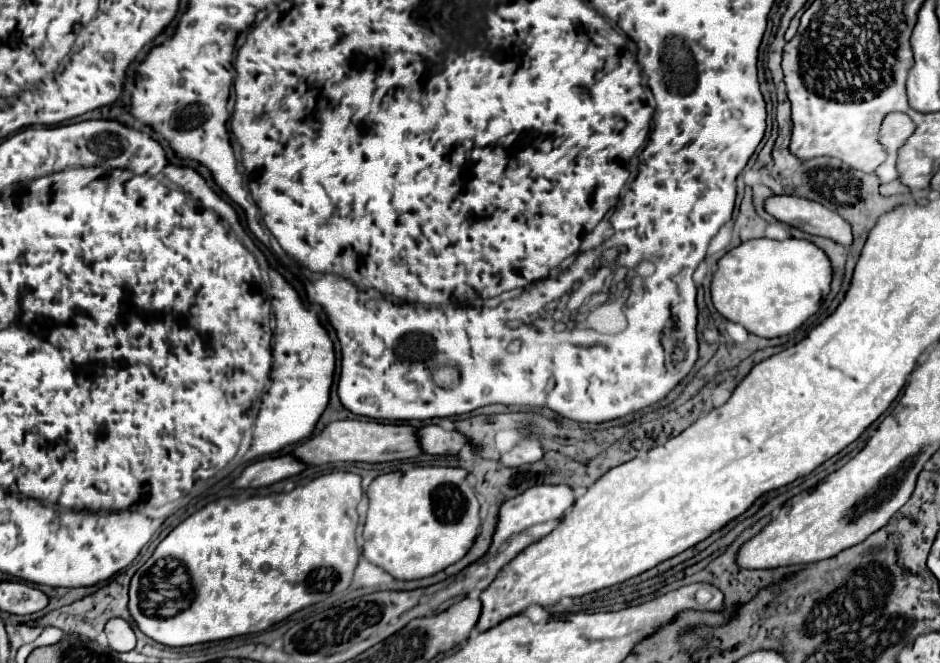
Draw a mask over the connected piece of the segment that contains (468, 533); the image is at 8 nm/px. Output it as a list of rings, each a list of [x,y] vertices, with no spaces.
[[[414,466],[410,470],[396,470],[378,476],[368,488],[370,508],[364,524],[362,554],[372,564],[386,570],[398,580],[418,580],[432,576],[450,564],[458,562],[474,544],[480,528],[480,504],[476,492],[466,482],[466,470],[444,466]]]

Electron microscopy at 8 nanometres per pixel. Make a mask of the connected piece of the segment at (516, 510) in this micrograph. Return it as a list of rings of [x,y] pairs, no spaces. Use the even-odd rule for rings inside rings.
[[[532,486],[528,488],[526,492],[518,494],[516,498],[510,498],[506,500],[500,510],[498,510],[498,522],[496,522],[496,530],[494,530],[494,536],[492,536],[492,544],[490,544],[490,550],[488,550],[488,556],[498,552],[500,544],[512,536],[512,534],[520,534],[524,532],[526,528],[534,526],[534,524],[540,524],[540,522],[548,522],[548,520],[558,520],[562,518],[570,506],[574,504],[574,496],[572,496],[572,490],[568,486]]]

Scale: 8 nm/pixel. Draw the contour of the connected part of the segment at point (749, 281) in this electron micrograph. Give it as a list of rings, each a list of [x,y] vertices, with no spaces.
[[[758,238],[742,242],[732,248],[718,260],[718,270],[712,278],[712,302],[716,310],[730,322],[742,324],[750,334],[762,338],[778,338],[800,328],[812,314],[818,312],[822,300],[830,294],[832,284],[832,264],[822,248],[808,240],[788,238],[788,240],[772,240]]]

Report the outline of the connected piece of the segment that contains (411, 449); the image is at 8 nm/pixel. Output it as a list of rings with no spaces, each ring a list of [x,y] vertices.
[[[352,419],[340,420],[328,424],[318,436],[310,438],[294,450],[294,456],[304,460],[310,466],[328,464],[328,462],[390,462],[402,458],[414,458],[424,454],[418,444],[418,428],[410,424],[380,424],[377,420]]]

